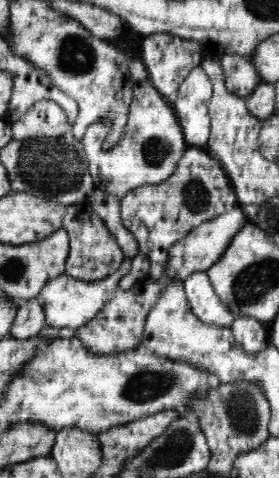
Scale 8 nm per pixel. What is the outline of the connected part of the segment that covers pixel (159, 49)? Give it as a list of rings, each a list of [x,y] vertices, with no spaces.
[[[166,33],[142,37],[137,48],[141,53],[142,65],[147,69],[151,84],[170,103],[175,101],[179,85],[194,66],[201,65],[202,59],[206,55],[204,47],[199,42]]]

